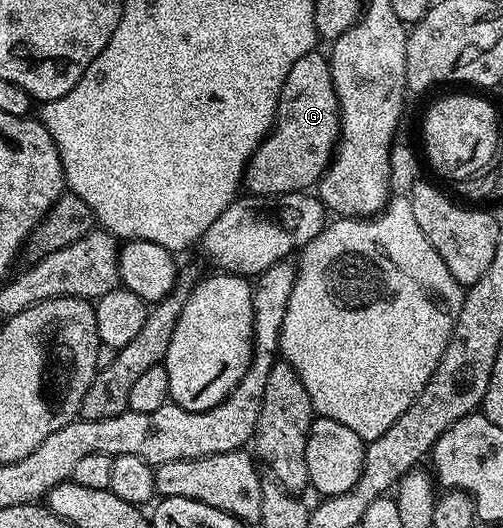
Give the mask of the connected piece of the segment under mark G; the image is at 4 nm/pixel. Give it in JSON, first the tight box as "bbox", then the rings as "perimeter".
{"bbox":[243,50,341,198],"perimeter":[[[306,50],[283,82],[273,129],[245,167],[243,184],[252,195],[280,198],[283,194],[312,189],[333,162],[341,138],[341,107],[328,59],[319,53]]]}

